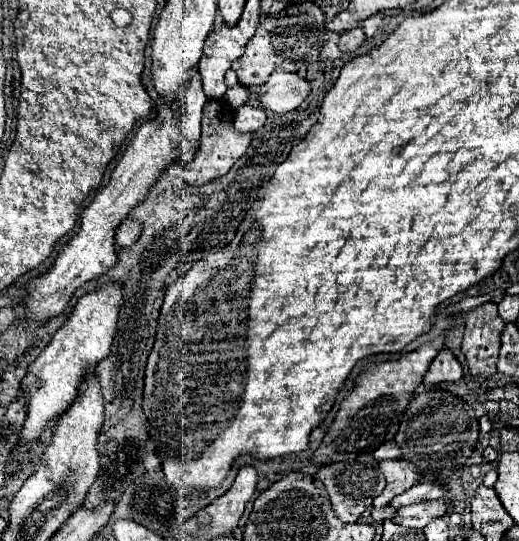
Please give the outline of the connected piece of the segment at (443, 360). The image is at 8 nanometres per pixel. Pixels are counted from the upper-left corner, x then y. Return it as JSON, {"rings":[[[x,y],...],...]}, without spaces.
{"rings":[[[443,348],[437,356],[435,356],[435,360],[431,362],[431,366],[429,366],[429,370],[427,370],[427,374],[425,374],[425,382],[431,382],[431,384],[435,384],[435,382],[445,382],[445,380],[449,380],[449,382],[457,382],[459,378],[461,378],[461,364],[459,364],[459,360],[453,356],[453,352],[449,350],[449,348]]]}

